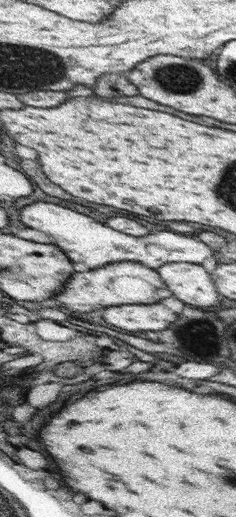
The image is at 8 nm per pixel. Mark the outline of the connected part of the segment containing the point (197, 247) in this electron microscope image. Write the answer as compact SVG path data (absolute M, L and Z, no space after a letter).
M34 202L24 206L20 212L21 227L34 228L50 236L50 242L57 246L72 263L82 262L86 268L94 270L113 264L113 262L141 262L144 266L157 269L170 262L198 262L202 264L206 258L214 256L212 248L196 238L172 234L172 232L158 232L134 238L134 235L122 234L122 231L112 230L113 227L104 226L90 216L74 212L64 206L56 206L50 202Z

